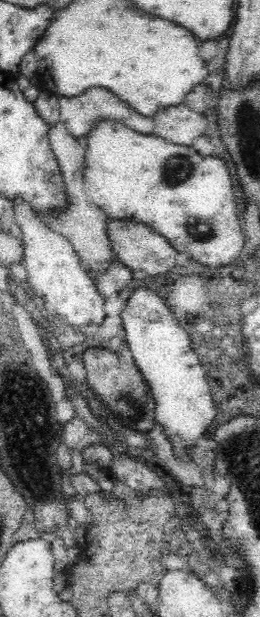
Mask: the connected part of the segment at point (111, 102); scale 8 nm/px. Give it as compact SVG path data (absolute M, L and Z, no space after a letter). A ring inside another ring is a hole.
M91 87L89 90L83 91L80 95L74 97L64 97L62 95L57 97L61 122L66 126L70 135L73 135L79 141L84 141L88 131L102 119L120 122L134 131L142 132L144 135L152 134L152 117L146 117L138 113L129 103L122 101L122 99L116 97L114 93L104 87Z

